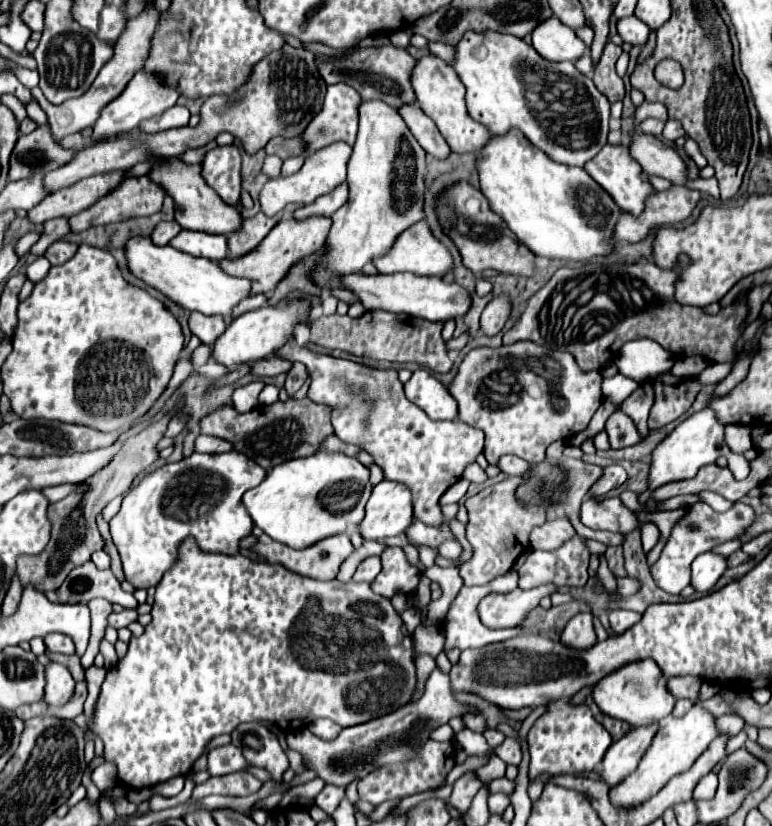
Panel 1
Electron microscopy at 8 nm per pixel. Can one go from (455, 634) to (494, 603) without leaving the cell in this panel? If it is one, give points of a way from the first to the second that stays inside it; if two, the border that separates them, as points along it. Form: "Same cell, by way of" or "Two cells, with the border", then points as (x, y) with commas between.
Two cells, with the border (517, 588), (510, 592), (490, 593), (478, 605), (480, 619), (482, 623), (486, 624), (486, 627), (491, 627), (492, 629), (508, 628)

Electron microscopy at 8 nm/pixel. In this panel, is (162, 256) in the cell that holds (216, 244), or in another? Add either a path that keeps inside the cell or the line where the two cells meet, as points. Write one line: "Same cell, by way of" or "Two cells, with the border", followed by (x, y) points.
Two cells, with the border (170, 244), (178, 249), (178, 251), (221, 262)

